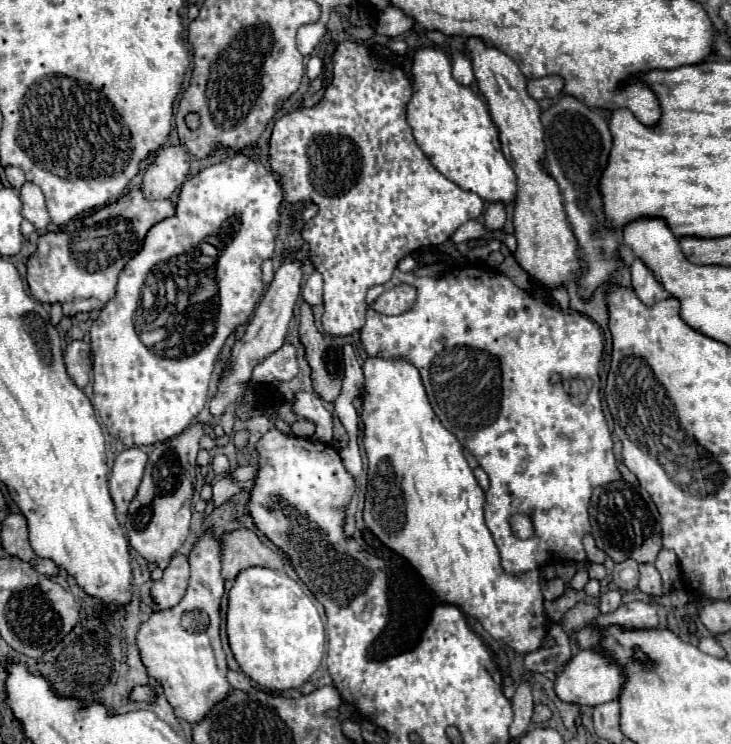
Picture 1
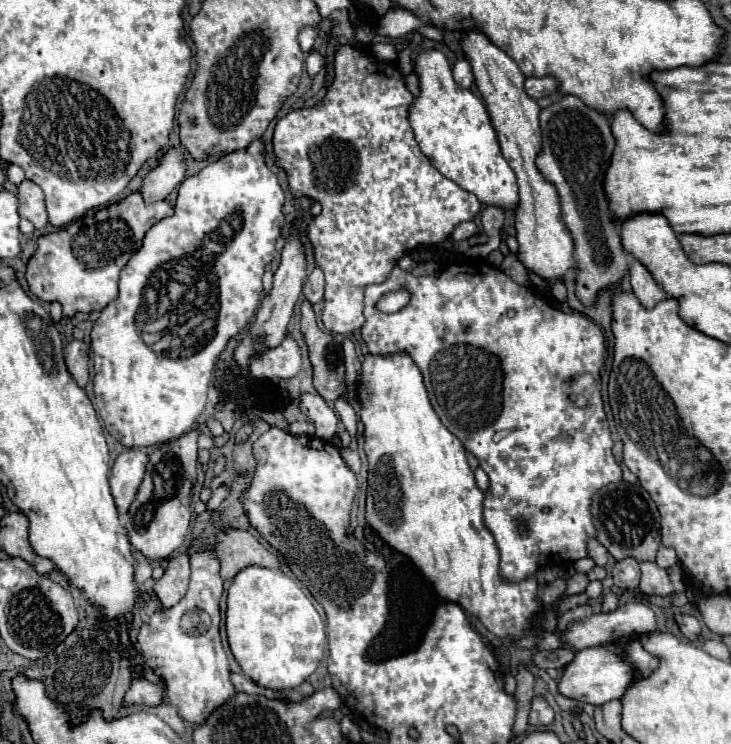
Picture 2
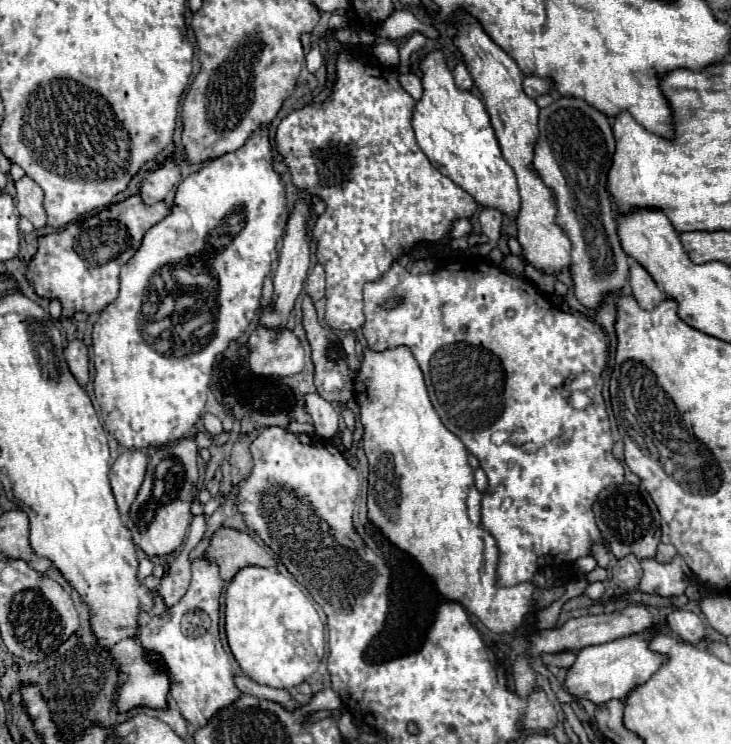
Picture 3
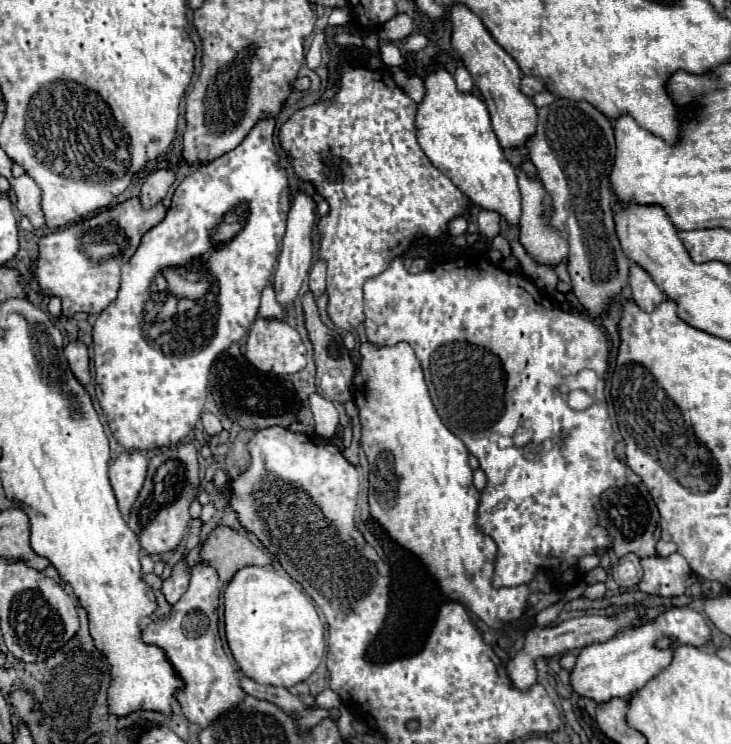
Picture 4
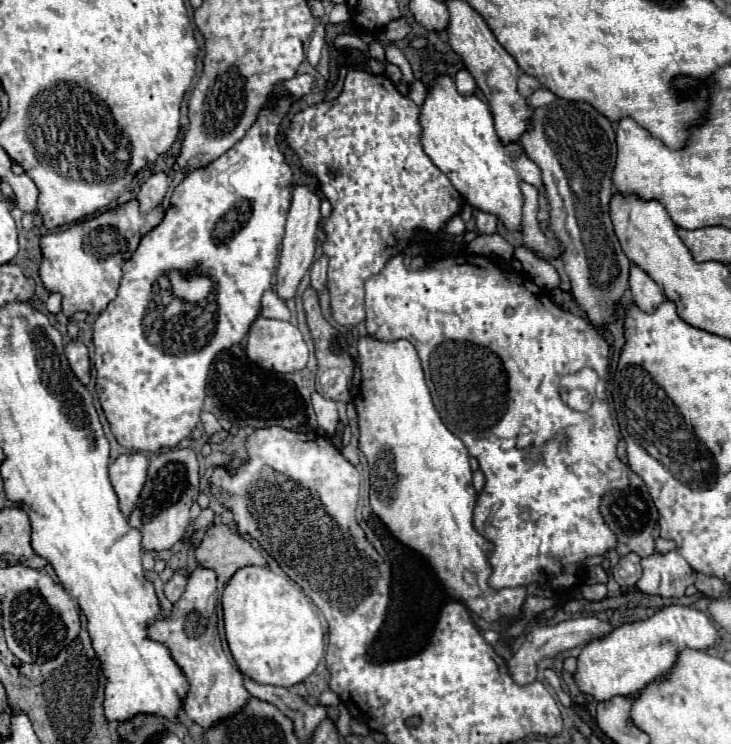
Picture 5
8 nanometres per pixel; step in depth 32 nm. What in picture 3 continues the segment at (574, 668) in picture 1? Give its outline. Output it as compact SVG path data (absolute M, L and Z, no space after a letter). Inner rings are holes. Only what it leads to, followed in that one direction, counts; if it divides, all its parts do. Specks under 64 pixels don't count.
M644 630L640 634L624 636L606 644L582 648L576 654L576 662L566 672L564 690L578 700L590 700L592 704L604 704L612 698L626 698L626 694L634 686L648 680L664 662L664 656L648 650L648 642L652 636L654 632Z

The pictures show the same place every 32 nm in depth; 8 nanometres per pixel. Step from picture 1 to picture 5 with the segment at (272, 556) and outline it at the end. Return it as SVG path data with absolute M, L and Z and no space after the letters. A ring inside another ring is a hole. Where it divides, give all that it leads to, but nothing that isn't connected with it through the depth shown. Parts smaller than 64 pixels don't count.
M214 524L206 532L206 538L196 548L196 560L200 566L212 568L220 582L228 582L244 566L268 564L260 548L224 524Z

